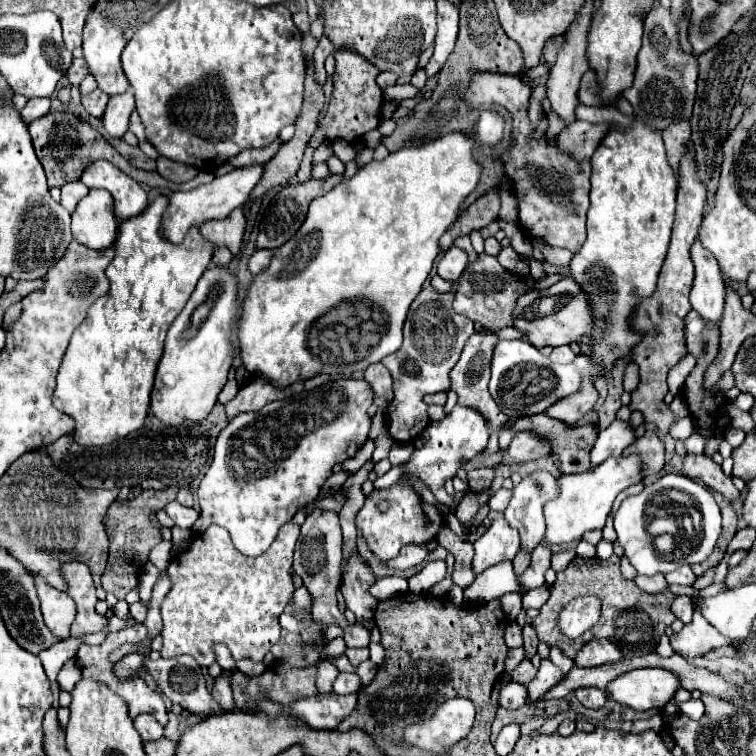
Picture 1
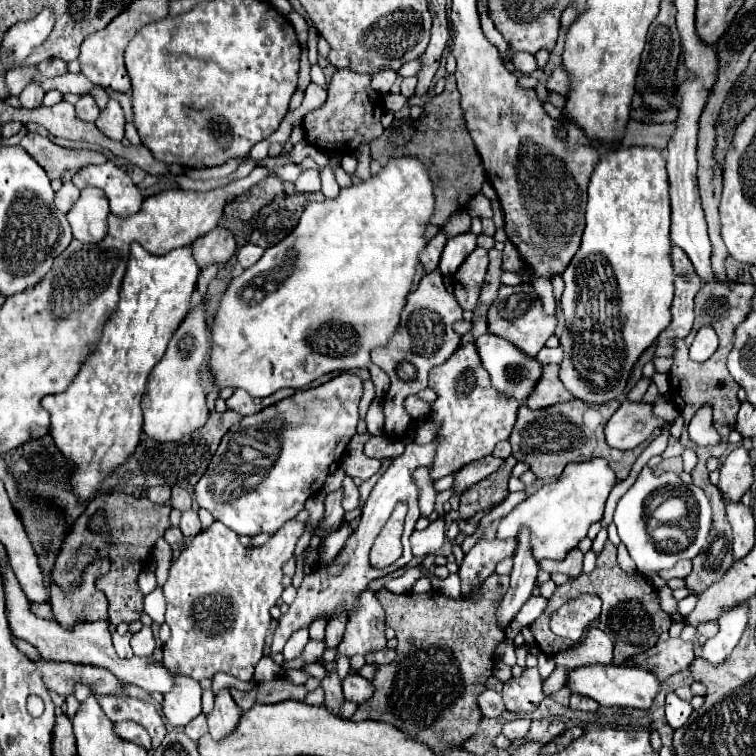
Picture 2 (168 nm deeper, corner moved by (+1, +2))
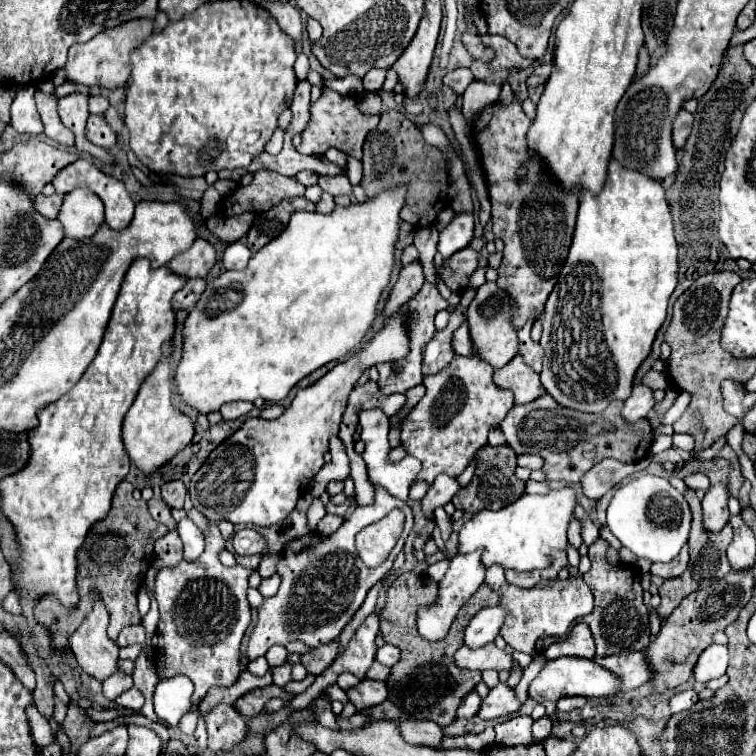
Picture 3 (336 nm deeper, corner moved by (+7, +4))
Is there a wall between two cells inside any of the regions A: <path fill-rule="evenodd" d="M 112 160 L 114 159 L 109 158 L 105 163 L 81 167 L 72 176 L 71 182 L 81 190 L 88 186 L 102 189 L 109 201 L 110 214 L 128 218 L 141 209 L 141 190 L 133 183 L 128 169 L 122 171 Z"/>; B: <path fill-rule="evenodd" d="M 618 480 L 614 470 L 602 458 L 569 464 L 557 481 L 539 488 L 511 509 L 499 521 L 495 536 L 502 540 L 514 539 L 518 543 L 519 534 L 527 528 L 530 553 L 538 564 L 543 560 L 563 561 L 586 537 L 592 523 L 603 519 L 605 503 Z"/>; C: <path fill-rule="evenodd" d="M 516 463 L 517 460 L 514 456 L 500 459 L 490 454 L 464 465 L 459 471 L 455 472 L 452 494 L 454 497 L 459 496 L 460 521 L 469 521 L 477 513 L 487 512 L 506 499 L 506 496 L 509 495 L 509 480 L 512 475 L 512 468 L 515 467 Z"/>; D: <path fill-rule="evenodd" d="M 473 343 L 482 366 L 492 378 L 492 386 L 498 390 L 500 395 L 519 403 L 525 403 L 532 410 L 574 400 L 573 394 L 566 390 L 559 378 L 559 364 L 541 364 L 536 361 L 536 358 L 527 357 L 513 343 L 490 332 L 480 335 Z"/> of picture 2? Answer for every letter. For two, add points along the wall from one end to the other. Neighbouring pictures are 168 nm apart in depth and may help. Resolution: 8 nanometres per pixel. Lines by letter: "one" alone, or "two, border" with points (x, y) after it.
A: one
B: one
C: two, border (504, 459), (488, 476), (467, 488), (459, 496)
D: two, border (541, 364), (540, 377), (525, 402)

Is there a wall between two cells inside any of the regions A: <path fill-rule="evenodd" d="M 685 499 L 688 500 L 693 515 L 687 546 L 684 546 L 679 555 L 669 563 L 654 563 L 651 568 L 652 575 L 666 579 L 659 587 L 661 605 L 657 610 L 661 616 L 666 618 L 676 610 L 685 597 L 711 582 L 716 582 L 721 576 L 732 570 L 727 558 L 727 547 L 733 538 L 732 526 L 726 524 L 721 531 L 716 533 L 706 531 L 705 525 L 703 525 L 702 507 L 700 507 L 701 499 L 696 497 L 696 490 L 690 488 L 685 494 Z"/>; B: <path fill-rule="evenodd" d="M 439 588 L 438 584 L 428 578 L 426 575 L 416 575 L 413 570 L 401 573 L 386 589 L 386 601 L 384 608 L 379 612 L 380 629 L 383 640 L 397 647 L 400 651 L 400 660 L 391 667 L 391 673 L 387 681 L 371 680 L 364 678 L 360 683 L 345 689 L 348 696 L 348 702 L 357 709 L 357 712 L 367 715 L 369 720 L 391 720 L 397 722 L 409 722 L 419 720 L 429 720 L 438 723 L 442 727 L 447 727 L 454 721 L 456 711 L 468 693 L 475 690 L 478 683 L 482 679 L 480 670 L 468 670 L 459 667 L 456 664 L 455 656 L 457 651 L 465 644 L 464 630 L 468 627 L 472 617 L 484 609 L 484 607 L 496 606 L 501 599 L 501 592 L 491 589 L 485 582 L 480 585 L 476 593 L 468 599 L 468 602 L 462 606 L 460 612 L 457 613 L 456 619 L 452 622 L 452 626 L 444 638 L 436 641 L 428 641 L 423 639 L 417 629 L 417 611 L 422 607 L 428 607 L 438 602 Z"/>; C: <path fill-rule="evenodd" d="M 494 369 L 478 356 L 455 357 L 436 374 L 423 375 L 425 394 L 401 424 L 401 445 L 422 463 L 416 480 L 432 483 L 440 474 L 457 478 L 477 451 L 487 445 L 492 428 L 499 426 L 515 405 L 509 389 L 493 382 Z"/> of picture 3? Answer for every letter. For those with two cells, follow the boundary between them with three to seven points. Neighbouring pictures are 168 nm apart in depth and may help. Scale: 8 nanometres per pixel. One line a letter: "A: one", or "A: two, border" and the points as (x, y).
A: two, border (688, 546), (686, 568), (677, 576), (666, 580)
B: two, border (385, 682), (387, 689), (386, 697), (380, 702), (360, 711)
C: one

